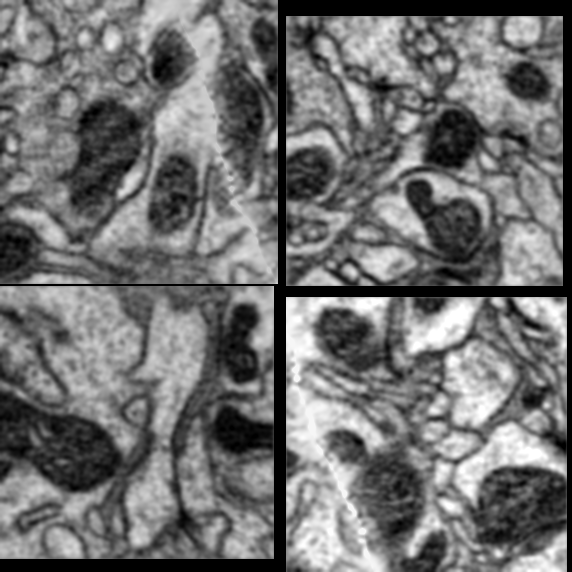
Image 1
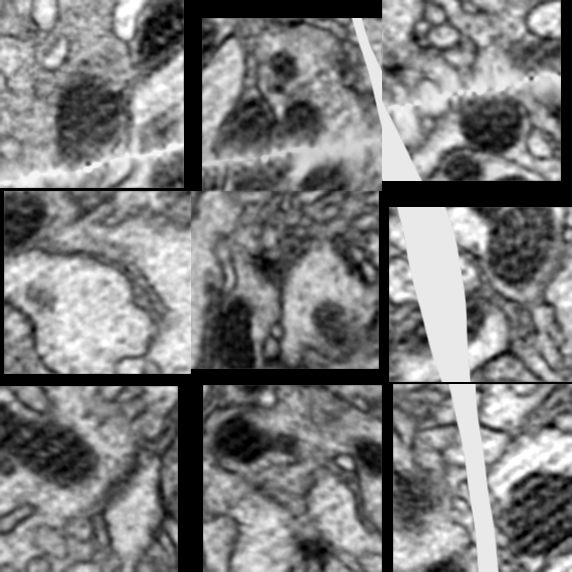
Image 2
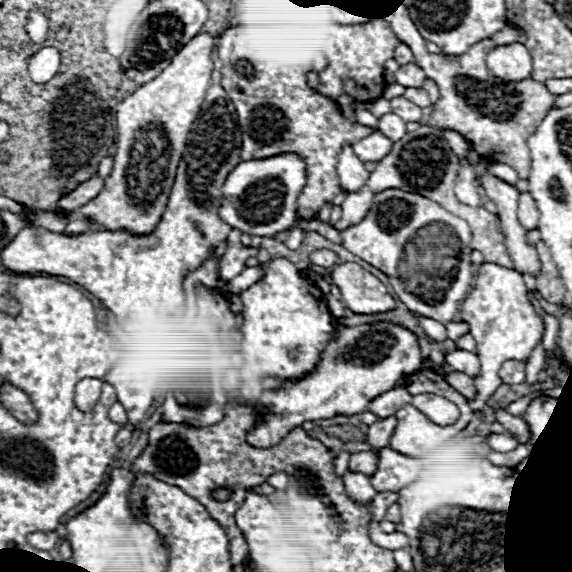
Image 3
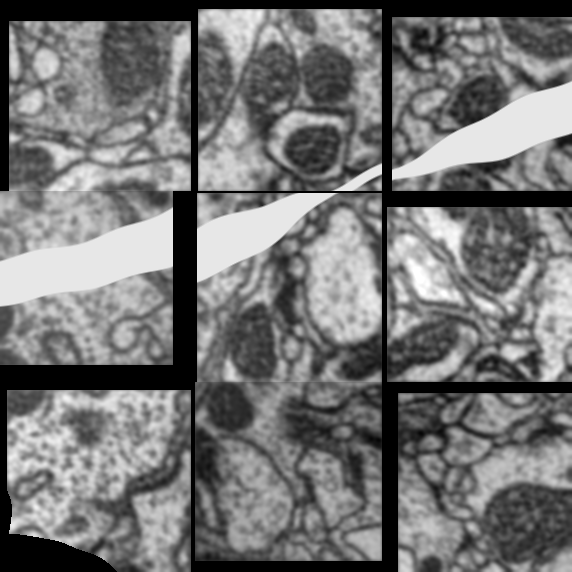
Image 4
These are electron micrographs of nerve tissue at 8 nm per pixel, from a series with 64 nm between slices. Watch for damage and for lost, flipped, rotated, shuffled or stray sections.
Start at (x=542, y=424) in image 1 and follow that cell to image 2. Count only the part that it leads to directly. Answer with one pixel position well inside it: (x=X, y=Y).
(x=567, y=422)

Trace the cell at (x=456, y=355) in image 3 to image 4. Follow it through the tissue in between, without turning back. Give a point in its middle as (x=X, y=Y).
(x=511, y=353)

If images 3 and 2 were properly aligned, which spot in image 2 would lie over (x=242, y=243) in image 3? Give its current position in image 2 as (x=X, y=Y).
(x=281, y=211)

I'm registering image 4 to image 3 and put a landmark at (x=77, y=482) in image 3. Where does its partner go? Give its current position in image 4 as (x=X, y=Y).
(x=141, y=449)

